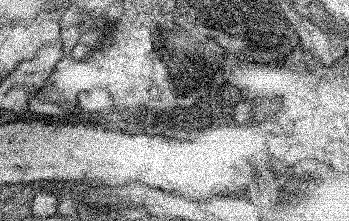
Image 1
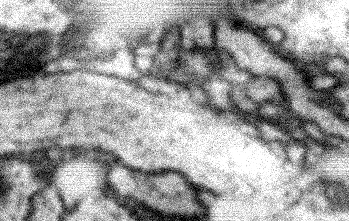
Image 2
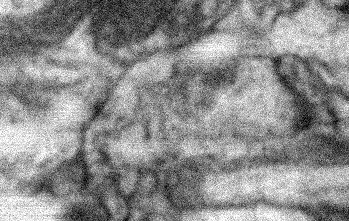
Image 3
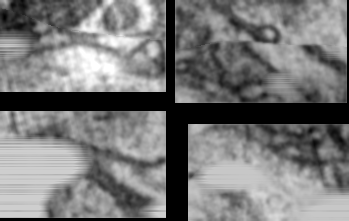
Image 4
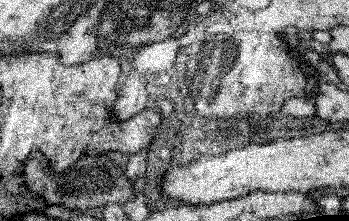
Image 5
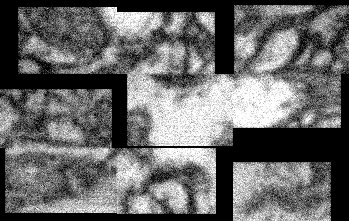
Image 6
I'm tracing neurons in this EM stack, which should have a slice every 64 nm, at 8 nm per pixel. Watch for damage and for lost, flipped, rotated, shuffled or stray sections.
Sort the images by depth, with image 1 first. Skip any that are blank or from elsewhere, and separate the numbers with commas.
1, 5, 3, 6, 2, 4

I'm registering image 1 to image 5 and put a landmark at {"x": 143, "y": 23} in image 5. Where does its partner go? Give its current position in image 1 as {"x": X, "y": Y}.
{"x": 255, "y": 39}

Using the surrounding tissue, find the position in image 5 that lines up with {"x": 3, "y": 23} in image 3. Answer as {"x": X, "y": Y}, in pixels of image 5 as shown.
{"x": 2, "y": 38}

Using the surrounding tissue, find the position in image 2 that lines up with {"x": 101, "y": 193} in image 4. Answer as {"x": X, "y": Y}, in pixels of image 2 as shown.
{"x": 107, "y": 205}

